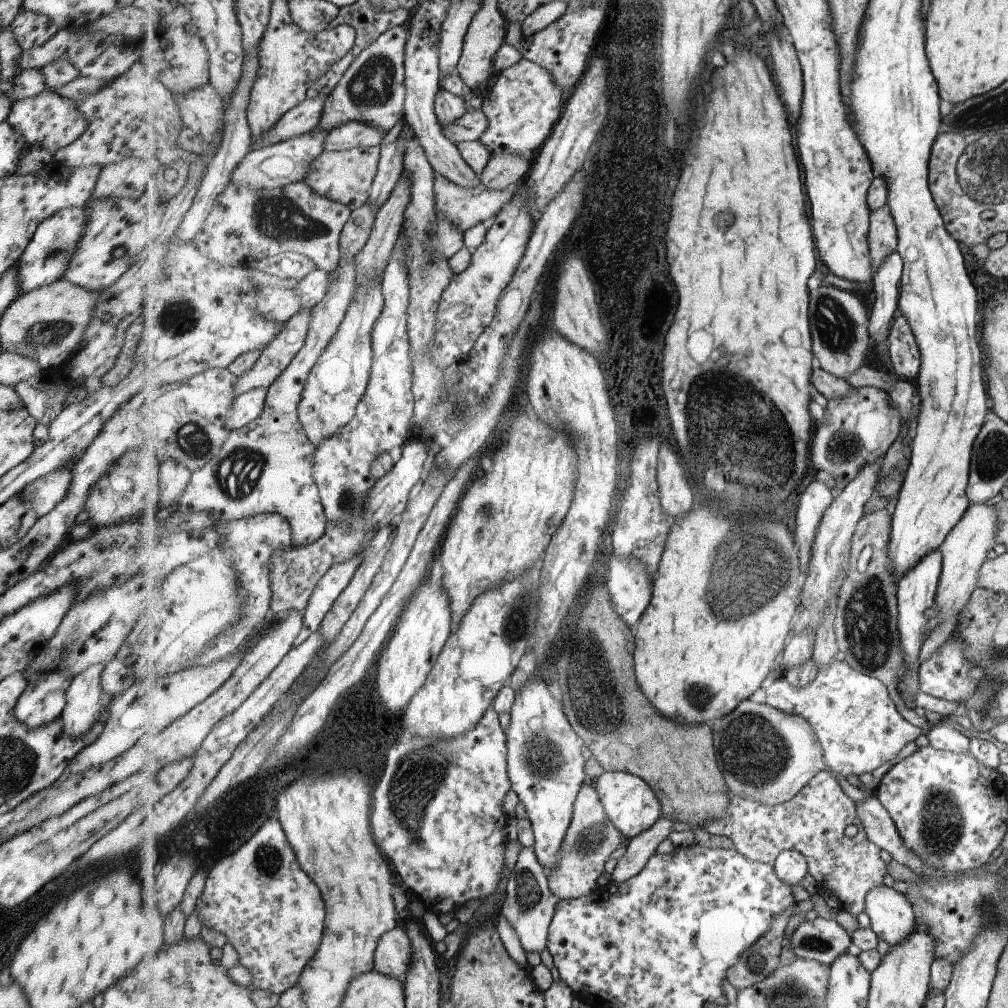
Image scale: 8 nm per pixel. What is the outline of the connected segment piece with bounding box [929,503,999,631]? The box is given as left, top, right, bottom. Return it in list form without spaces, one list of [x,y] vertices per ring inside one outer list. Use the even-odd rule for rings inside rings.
[[[972,503],[957,526],[949,532],[948,538],[939,548],[944,556],[944,567],[935,604],[938,615],[931,620],[929,631],[933,630],[936,624],[941,624],[945,618],[959,616],[970,601],[972,594],[979,587],[980,570],[989,560],[987,556],[995,544],[997,530],[999,530],[997,508],[993,505],[989,506],[989,504]]]

